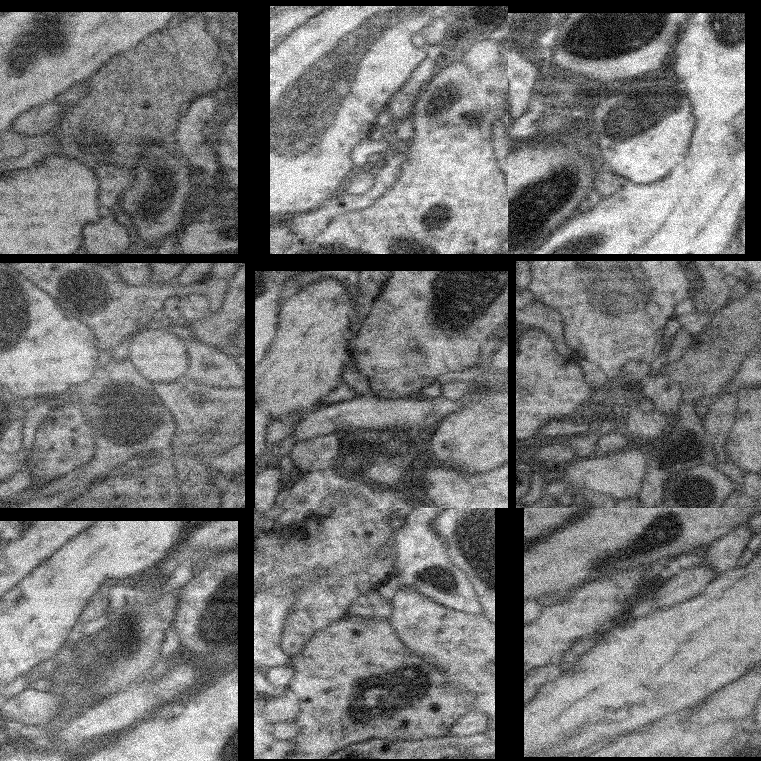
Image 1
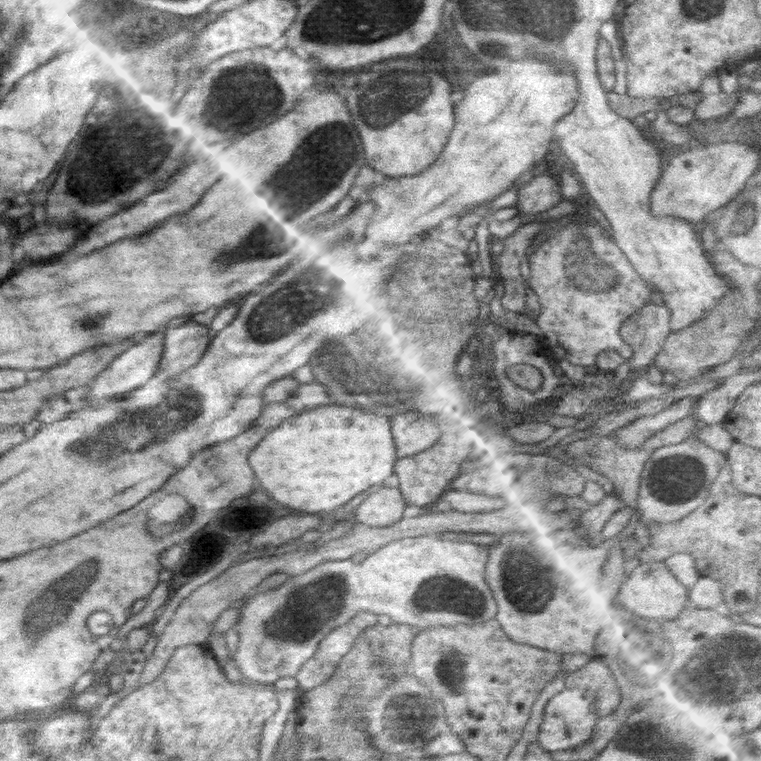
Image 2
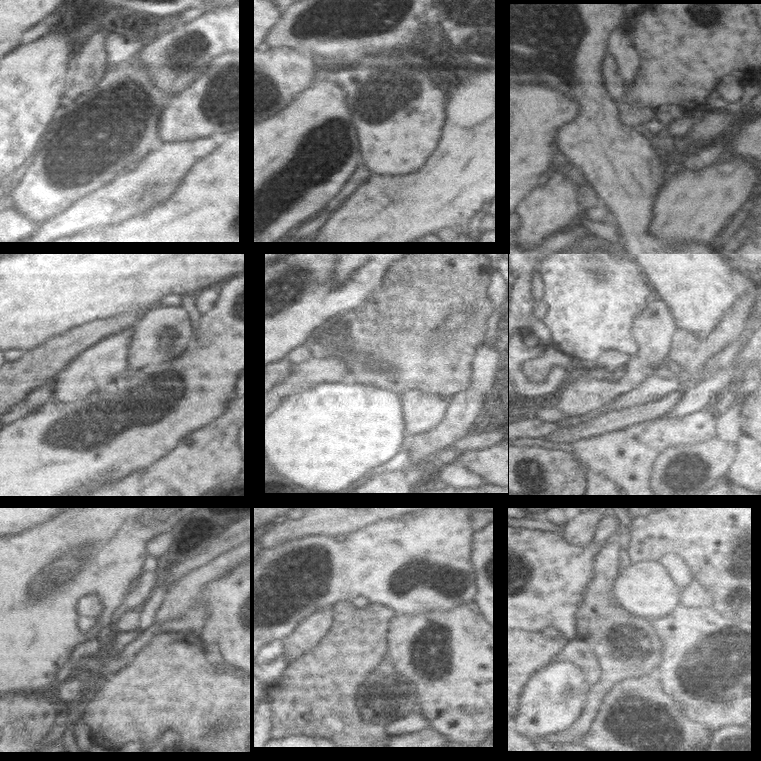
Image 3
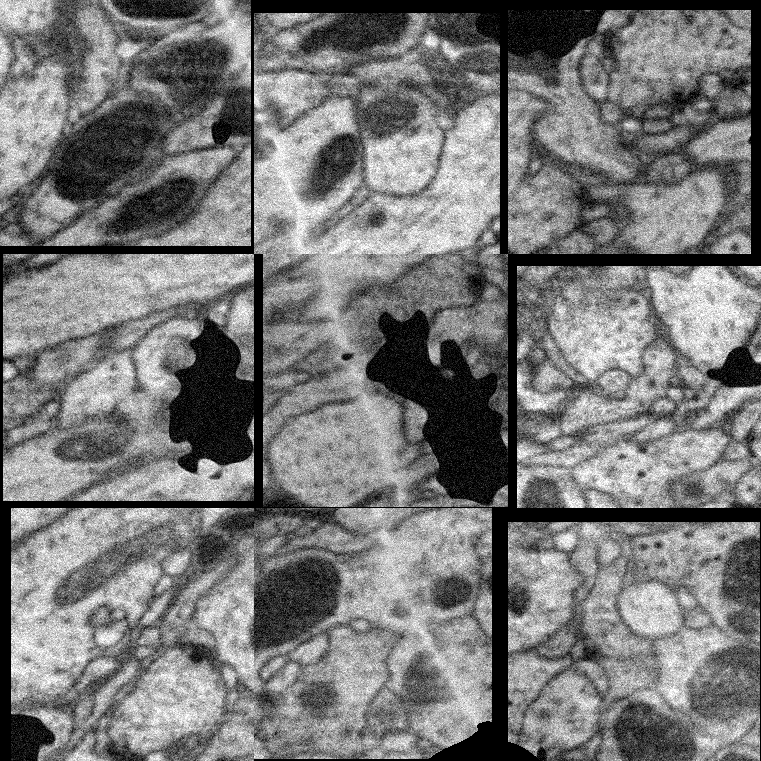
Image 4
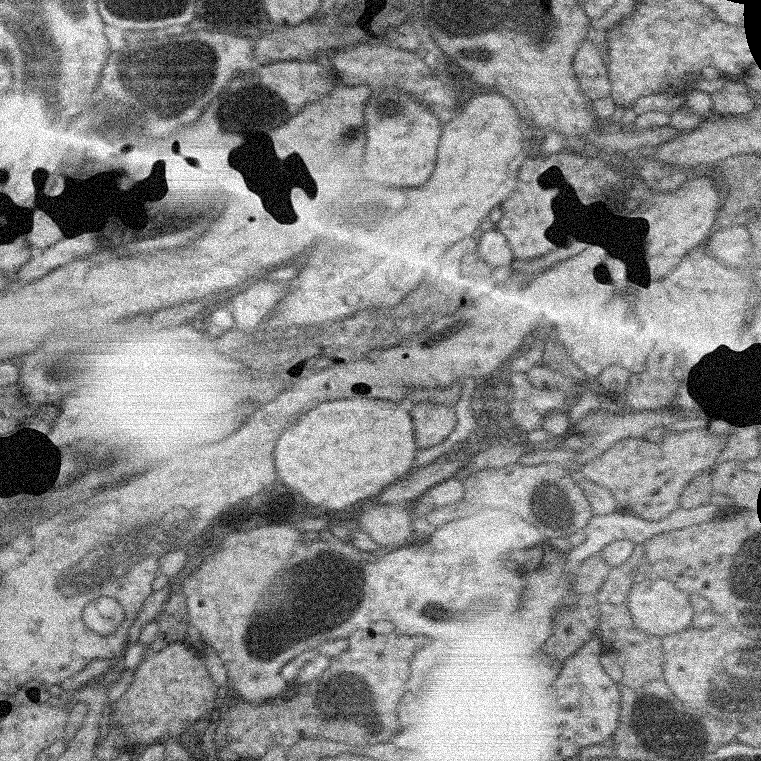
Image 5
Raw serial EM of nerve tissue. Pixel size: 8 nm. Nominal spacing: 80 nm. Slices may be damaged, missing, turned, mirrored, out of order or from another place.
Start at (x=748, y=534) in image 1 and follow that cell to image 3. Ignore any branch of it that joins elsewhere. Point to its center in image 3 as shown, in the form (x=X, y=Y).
(x=162, y=333)

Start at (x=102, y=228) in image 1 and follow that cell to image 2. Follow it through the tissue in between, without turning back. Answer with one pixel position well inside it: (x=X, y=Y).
(x=387, y=506)

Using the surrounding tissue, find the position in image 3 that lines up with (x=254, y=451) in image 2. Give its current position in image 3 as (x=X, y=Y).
(x=237, y=431)

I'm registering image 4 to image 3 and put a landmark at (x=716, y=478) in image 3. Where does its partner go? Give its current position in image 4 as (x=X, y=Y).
(x=721, y=497)

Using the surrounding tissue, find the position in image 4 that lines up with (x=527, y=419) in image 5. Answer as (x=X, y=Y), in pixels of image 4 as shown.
(x=524, y=422)

